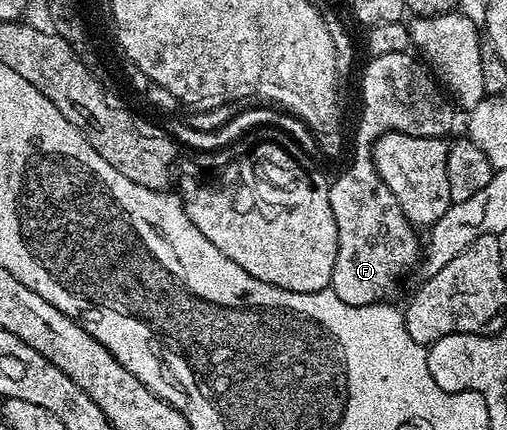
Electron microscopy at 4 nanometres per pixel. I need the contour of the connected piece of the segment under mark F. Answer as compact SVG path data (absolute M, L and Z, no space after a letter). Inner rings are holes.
M405 51L401 54L371 56L368 59L367 69L363 72L363 117L360 118L359 129L355 132L355 161L352 162L348 172L343 172L336 180L330 181L327 190L329 206L333 206L333 218L337 222L337 262L333 266L330 291L335 292L337 298L341 298L341 302L349 306L380 303L386 297L383 295L410 268L412 271L416 267L421 256L421 240L420 237L419 240L415 237L417 229L407 221L397 198L393 198L393 190L389 190L389 186L385 186L385 182L379 177L372 148L384 132L433 136L440 131L439 124L447 124L451 120L450 114L447 113L448 97L444 89L437 83L436 77L411 55L410 51Z

